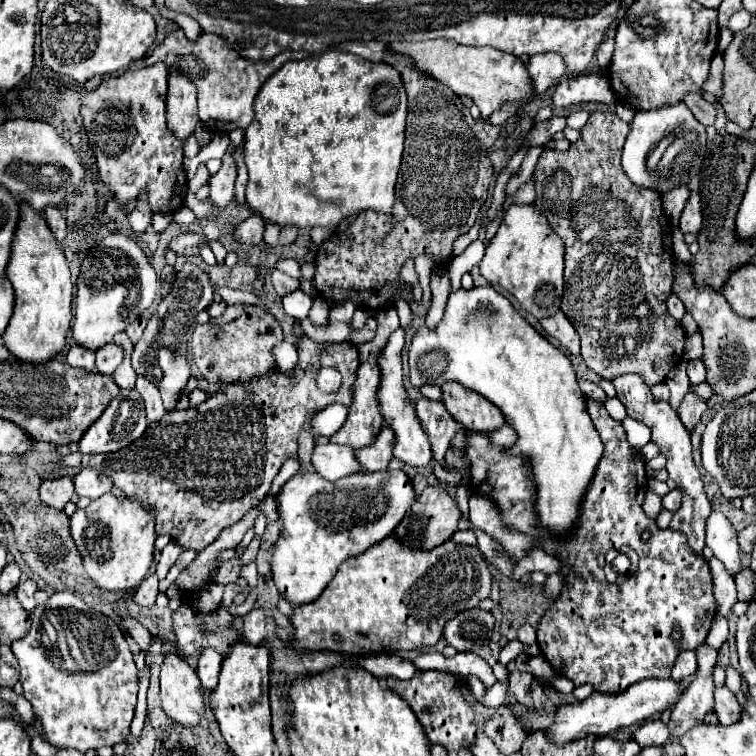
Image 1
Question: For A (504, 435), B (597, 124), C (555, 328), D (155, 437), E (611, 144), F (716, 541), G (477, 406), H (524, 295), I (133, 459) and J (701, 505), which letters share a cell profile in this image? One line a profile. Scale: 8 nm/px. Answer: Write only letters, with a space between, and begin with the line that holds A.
A
B E
C
D I
F
G
H
J

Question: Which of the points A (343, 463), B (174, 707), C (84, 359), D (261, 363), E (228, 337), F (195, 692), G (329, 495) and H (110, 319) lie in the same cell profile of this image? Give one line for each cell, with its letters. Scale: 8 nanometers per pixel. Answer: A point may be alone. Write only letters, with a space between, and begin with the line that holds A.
A
B F
C
D E
G
H

